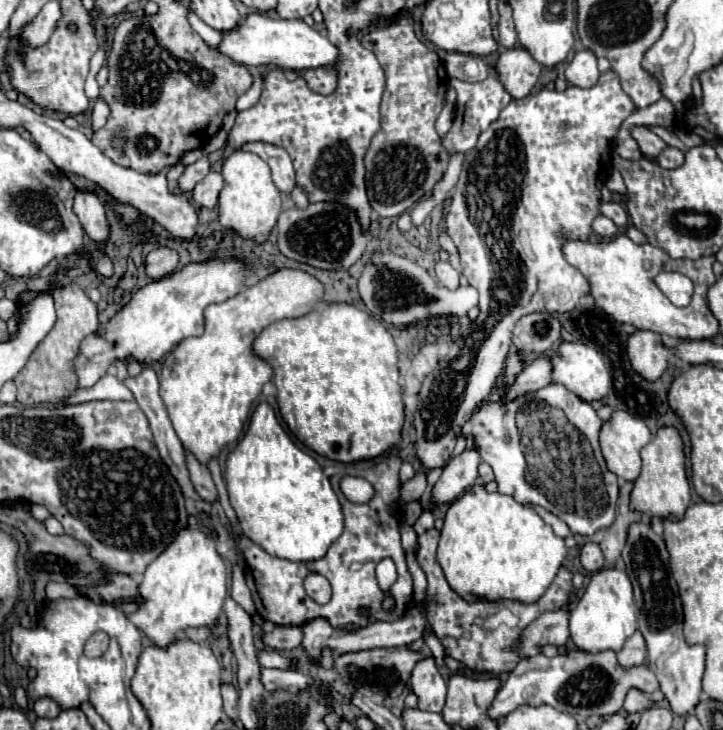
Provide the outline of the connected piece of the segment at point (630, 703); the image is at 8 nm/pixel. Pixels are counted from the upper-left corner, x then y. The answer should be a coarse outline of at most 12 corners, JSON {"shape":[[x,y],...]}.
{"shape":[[640,690],[628,692],[624,710],[644,712],[654,706]]}

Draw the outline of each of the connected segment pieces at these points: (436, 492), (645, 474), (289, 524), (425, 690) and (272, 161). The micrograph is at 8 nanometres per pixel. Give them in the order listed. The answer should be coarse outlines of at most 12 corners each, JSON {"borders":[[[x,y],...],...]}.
{"borders":[[[474,448],[448,460],[432,488],[430,506],[454,502],[476,484]],[[662,426],[642,448],[632,508],[680,520],[690,504],[684,444]],[[260,402],[228,454],[242,532],[318,560],[342,534],[328,476]],[[432,656],[416,662],[410,686],[420,710],[444,708],[446,682]],[[246,142],[242,150],[268,162],[282,192],[296,186],[294,166],[284,148]]]}

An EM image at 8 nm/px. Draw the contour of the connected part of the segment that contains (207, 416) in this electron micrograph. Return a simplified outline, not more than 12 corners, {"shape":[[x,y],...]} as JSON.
{"shape":[[280,268],[204,310],[166,356],[160,396],[200,462],[238,440],[272,366],[264,326],[322,302]]}

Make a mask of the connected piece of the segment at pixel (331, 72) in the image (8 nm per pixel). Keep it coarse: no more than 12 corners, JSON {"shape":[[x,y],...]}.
{"shape":[[312,68],[304,80],[318,94],[332,94],[338,84],[334,68]]}

